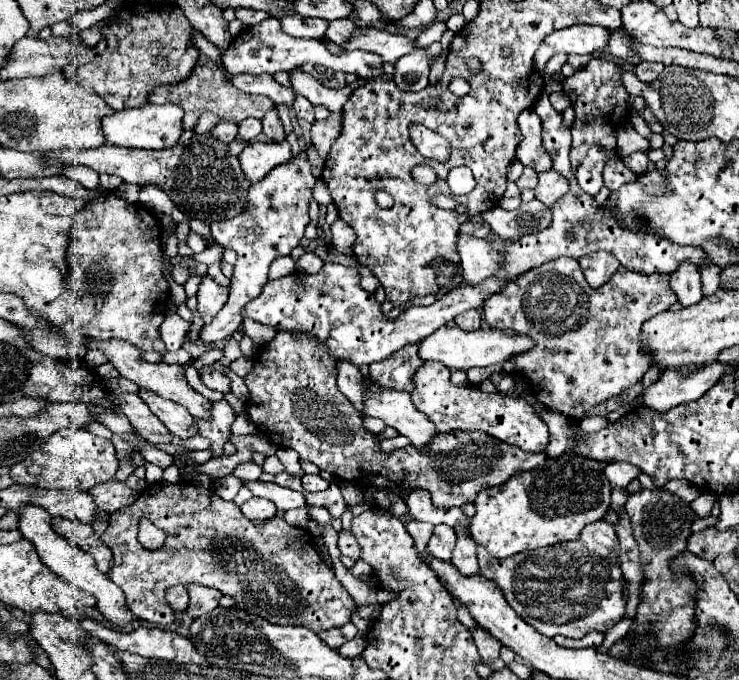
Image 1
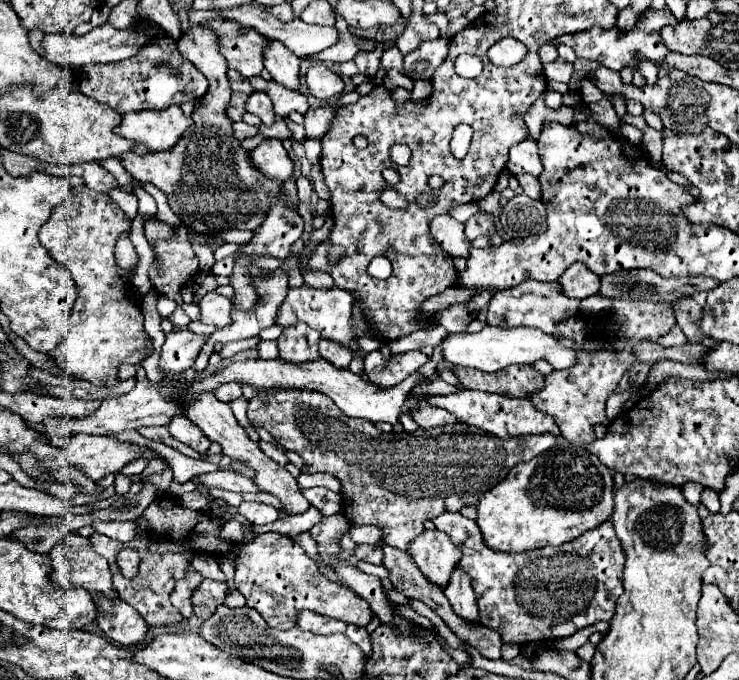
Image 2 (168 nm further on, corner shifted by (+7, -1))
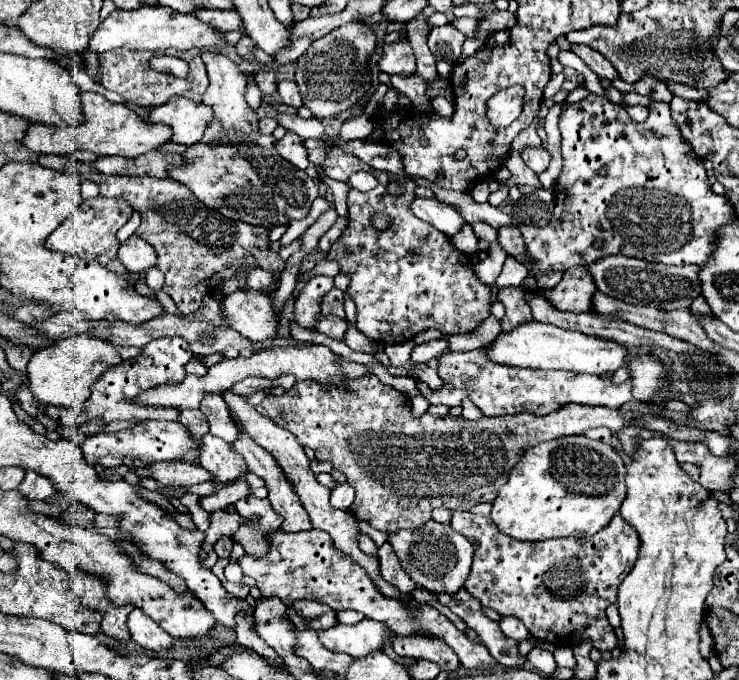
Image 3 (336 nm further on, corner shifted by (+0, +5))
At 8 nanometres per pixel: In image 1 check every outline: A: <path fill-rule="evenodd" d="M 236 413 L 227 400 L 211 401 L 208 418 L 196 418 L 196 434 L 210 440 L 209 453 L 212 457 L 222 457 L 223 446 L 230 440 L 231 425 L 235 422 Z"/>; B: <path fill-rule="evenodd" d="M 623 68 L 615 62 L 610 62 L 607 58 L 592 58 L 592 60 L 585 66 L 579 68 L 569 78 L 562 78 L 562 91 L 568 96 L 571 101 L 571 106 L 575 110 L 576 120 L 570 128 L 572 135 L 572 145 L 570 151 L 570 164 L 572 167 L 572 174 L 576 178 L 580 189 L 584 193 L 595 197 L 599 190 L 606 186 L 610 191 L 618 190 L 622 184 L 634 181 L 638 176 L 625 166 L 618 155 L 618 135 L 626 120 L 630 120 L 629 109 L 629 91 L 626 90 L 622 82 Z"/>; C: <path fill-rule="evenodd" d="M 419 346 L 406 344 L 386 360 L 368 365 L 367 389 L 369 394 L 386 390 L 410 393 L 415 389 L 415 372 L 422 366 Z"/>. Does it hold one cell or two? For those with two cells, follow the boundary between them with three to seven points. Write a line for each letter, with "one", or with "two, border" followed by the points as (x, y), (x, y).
A: one
B: two, border (618, 156), (612, 156), (605, 163), (602, 170), (604, 185)
C: one

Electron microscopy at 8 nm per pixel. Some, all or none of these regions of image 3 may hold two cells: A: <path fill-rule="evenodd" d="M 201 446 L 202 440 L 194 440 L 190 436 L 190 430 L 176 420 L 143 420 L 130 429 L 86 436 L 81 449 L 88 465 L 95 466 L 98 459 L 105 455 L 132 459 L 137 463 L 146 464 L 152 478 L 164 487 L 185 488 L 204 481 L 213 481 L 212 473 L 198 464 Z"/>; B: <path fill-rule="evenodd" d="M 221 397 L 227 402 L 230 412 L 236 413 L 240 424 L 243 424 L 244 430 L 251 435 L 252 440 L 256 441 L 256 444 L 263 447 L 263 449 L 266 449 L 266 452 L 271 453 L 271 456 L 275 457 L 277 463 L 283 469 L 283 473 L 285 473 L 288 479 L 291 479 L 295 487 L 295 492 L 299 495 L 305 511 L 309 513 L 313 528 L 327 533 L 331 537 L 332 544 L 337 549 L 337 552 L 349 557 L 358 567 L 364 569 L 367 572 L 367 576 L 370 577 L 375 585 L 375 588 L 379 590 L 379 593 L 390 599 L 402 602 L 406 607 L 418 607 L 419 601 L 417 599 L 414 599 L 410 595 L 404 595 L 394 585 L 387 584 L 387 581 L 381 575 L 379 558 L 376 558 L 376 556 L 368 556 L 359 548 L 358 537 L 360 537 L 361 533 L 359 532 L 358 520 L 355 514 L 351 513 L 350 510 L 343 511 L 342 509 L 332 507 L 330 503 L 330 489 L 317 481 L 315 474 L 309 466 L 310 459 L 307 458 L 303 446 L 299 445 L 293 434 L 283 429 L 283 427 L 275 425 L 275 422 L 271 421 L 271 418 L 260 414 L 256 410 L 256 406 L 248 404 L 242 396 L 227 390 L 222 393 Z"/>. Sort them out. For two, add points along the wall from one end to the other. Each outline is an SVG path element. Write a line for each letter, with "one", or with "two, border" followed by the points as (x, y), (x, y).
A: two, border (197, 464), (172, 459), (155, 461), (147, 465)
B: one

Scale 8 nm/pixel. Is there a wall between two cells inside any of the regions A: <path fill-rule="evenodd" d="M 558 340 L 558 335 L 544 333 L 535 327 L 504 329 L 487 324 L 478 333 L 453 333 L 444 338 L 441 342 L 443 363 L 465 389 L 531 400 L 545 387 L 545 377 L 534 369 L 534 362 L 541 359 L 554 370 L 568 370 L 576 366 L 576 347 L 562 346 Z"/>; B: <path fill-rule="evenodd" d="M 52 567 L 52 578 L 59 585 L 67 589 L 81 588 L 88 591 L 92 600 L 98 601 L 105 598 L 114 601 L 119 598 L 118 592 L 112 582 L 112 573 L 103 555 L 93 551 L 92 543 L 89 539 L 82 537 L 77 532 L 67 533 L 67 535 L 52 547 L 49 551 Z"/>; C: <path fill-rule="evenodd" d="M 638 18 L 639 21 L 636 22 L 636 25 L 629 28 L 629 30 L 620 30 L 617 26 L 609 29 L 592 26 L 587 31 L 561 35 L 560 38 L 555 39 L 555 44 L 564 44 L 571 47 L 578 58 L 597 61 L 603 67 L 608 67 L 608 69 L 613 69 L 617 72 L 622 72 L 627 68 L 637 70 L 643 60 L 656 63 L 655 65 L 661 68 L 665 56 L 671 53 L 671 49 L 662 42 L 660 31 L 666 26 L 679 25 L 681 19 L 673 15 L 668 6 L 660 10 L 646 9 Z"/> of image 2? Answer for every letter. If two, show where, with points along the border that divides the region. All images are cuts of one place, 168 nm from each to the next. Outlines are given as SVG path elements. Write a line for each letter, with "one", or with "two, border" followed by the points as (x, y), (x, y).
A: two, border (448, 366), (460, 364), (486, 372), (500, 370), (509, 365), (529, 364), (531, 366)
B: one
C: one

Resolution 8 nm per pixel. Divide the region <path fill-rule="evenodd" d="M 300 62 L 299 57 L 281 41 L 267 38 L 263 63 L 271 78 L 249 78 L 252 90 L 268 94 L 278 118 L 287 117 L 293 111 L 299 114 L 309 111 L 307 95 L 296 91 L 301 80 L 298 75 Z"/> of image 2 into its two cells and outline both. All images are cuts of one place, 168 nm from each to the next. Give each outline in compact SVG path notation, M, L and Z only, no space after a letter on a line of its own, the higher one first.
M267 38L267 47L263 53L263 63L270 73L271 80L297 90L300 85L300 63L301 60L288 47L277 41L277 39Z
M261 76L249 78L252 90L263 91L268 94L273 104L273 109L278 118L287 117L293 111L299 114L309 111L307 95L299 91L283 87L280 83Z

